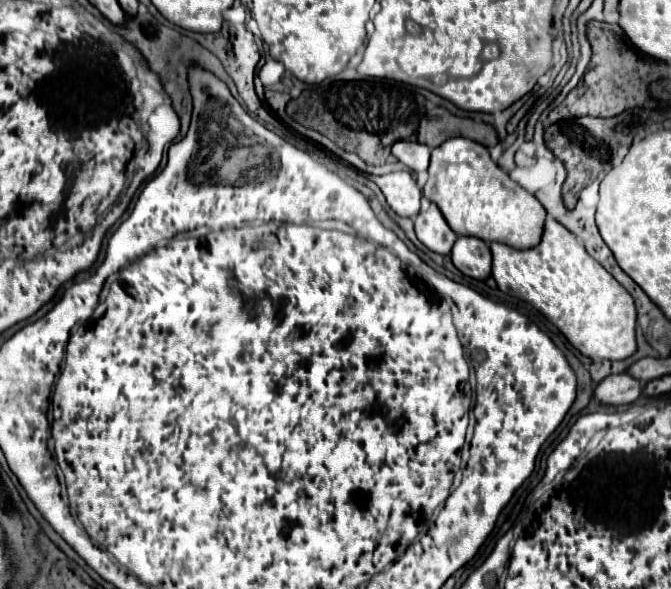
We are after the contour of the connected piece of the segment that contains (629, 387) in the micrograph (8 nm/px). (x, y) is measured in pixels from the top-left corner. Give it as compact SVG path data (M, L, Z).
M626 373L608 375L594 387L592 401L600 405L614 405L614 407L628 405L642 395L642 387L644 387L642 381L636 381Z

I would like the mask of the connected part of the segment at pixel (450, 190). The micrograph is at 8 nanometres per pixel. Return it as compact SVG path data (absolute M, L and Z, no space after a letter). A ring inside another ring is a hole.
M466 137L444 141L432 149L428 175L422 195L438 205L456 235L478 237L486 243L498 241L516 249L530 249L540 243L546 217L544 207L490 159L484 145Z

